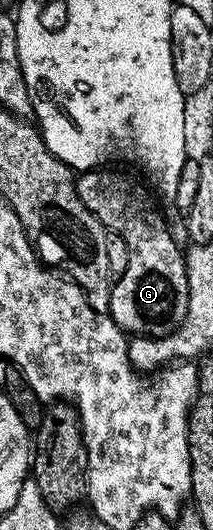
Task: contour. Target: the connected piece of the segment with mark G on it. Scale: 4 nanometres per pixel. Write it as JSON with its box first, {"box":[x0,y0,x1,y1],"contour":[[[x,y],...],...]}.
{"box":[76,166,188,338],"contour":[[[101,166],[81,171],[76,176],[76,189],[78,198],[82,198],[82,206],[86,206],[86,210],[90,210],[90,214],[94,214],[108,232],[118,234],[126,242],[126,250],[130,254],[126,274],[112,285],[112,321],[125,334],[135,334],[140,338],[169,336],[180,327],[188,309],[185,253],[182,248],[180,252],[163,214],[156,209],[153,193],[147,187],[144,189],[134,177],[124,172],[111,172],[110,169]]]}

